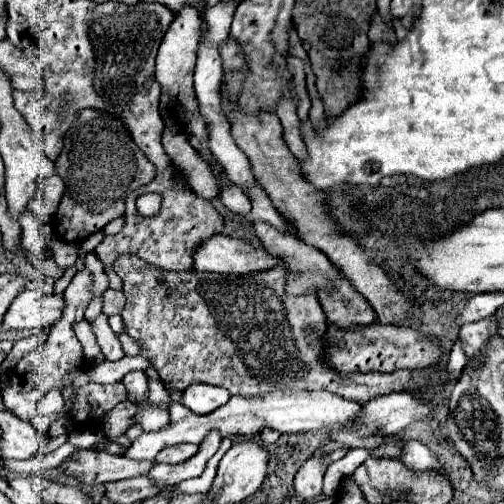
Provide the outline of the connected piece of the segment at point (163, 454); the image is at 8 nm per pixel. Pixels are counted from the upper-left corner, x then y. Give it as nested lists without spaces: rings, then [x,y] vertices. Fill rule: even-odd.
[[[178,443],[174,447],[164,447],[158,455],[156,455],[156,461],[158,463],[182,463],[186,459],[190,459],[194,453],[198,451],[198,445],[192,445],[192,443]]]

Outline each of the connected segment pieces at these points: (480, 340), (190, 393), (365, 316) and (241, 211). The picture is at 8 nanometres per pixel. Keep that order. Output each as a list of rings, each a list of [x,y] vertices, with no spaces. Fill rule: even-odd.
[[[486,317],[482,321],[474,321],[474,323],[464,323],[460,327],[460,339],[464,343],[464,351],[466,355],[476,355],[482,351],[484,343],[488,343],[490,339],[494,339],[498,335],[498,323],[492,317]]]
[[[192,383],[182,391],[182,405],[198,415],[212,413],[230,399],[230,393],[224,387],[210,387],[208,383]]]
[[[346,281],[336,283],[336,293],[332,295],[320,295],[320,305],[324,307],[324,313],[332,325],[344,331],[354,331],[358,325],[376,325],[376,313],[366,303],[366,299]]]
[[[234,183],[222,187],[220,199],[222,199],[222,203],[224,203],[230,211],[234,211],[234,213],[238,213],[238,215],[248,215],[248,213],[250,213],[250,201],[248,201],[248,197],[246,197],[246,195],[242,193],[242,189],[236,187]]]

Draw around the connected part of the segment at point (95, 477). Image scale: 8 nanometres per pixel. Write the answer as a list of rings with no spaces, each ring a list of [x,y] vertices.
[[[78,449],[64,461],[64,469],[88,485],[138,477],[150,473],[150,467],[154,467],[154,463],[116,457],[106,451],[94,449]]]

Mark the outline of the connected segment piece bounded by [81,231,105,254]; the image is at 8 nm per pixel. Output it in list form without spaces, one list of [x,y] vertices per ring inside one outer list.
[[[99,231],[98,233],[94,233],[90,235],[89,237],[85,238],[84,241],[81,243],[81,247],[84,251],[84,253],[92,252],[97,245],[101,243],[101,241],[104,239],[105,234],[103,231]]]

